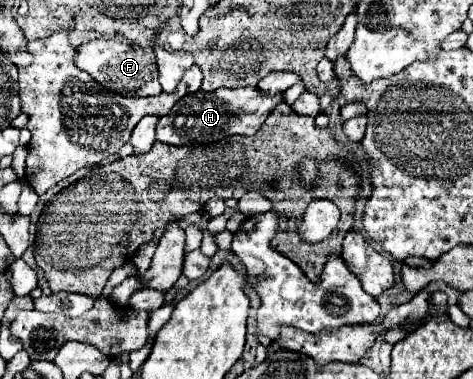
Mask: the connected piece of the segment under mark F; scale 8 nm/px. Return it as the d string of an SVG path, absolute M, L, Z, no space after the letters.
M92 39L76 49L74 63L78 69L86 71L94 81L98 81L102 87L126 95L126 97L150 97L160 95L160 83L158 83L158 67L156 67L156 55L152 47L138 47L128 43L118 43L110 39Z

